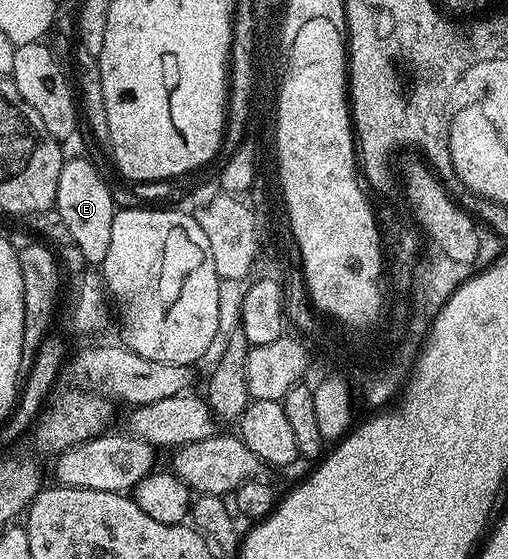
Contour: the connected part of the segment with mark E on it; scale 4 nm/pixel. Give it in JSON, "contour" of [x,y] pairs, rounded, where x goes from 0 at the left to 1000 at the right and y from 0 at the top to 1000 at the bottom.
{"contour":[[[134,284],[120,304],[120,318],[112,318],[112,347],[108,349],[106,377],[116,379],[120,392],[142,420],[146,447],[157,451],[179,476],[201,474],[207,453],[215,447],[215,424],[222,411],[222,390],[230,377],[230,363],[219,352],[219,336],[203,324],[203,315],[171,286]]]}

